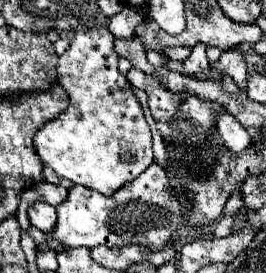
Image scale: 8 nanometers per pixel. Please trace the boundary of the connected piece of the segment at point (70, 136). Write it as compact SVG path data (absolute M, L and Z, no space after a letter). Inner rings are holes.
M78 24L74 30L74 36L70 40L70 48L60 56L56 72L58 72L58 84L66 90L70 104L64 114L60 114L56 120L42 126L36 136L36 152L42 158L46 166L50 166L58 176L68 178L74 184L82 184L86 188L98 190L104 196L112 196L120 186L136 180L152 162L154 162L154 150L152 150L152 134L150 126L146 122L144 110L132 92L130 82L126 76L118 70L118 54L114 50L116 36L110 32L108 26L82 26Z

